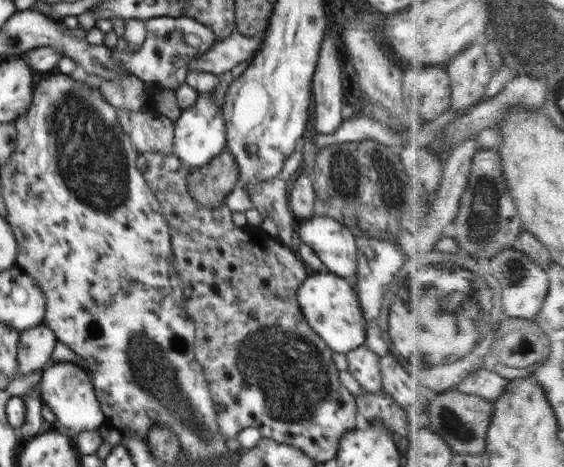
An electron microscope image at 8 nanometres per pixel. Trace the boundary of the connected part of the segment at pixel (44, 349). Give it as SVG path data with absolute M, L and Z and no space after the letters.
M45 324L21 331L17 350L18 376L42 370L57 341L54 331Z

